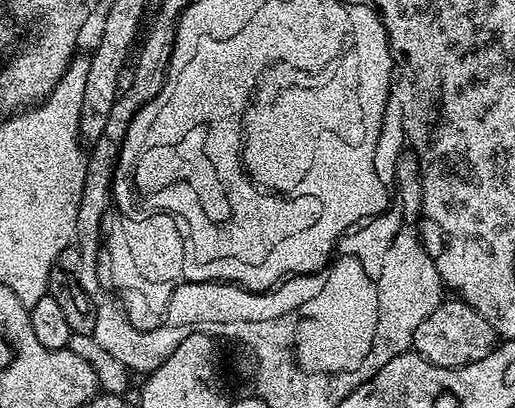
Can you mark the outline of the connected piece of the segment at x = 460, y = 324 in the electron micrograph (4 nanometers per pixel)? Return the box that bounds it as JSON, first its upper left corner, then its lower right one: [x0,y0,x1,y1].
[412,298,498,368]

